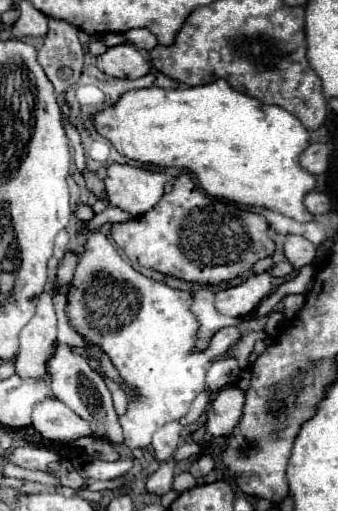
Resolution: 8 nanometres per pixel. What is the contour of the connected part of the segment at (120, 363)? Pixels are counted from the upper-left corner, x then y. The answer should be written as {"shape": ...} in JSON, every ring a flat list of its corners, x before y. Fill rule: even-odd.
{"shape":[[102,232,88,236,80,260,74,270,74,278,66,296,66,316,70,326,90,344,102,348,110,362,120,374,120,384,134,390,134,396,128,402,126,414,118,416,124,430,124,442,128,448,146,448,150,446,152,434,172,420,180,420,188,414,192,400,206,388,206,372,212,366,214,358,224,356,240,340,240,330,236,326,220,328,210,338,204,350,196,350,196,332,198,320,192,314,192,294,184,290,174,290,168,284,156,282,138,270,134,270]]}

